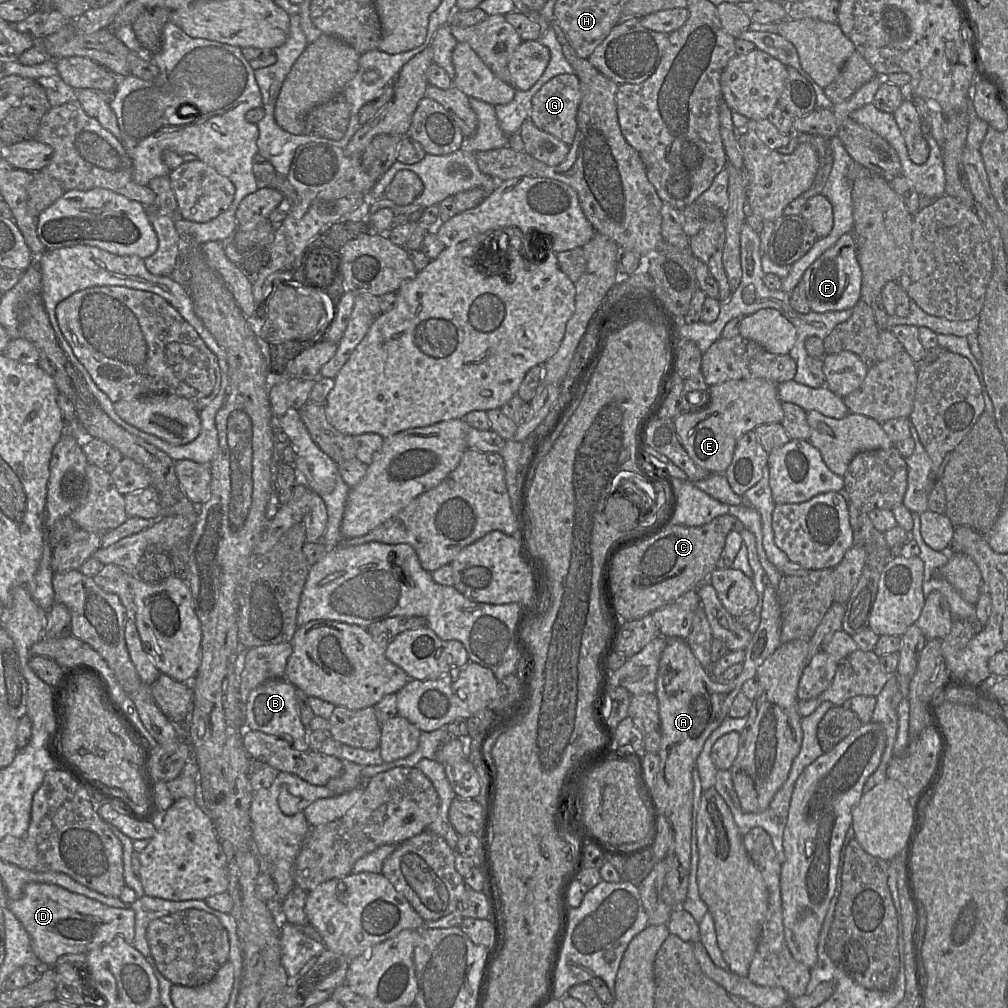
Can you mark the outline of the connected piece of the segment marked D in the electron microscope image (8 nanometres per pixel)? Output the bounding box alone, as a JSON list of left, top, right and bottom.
[8,884,135,967]

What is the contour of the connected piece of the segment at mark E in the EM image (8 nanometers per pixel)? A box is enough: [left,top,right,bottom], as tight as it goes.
[673,379,784,474]

